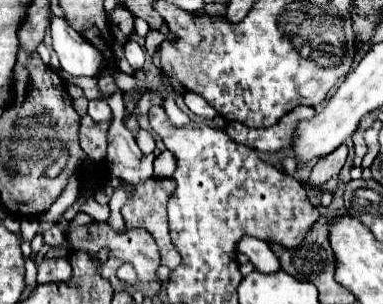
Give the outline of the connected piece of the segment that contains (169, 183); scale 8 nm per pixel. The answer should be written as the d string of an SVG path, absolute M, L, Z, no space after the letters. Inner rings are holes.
M151 179L151 181L145 181L145 183L137 185L135 195L121 209L121 215L125 219L125 225L129 225L129 227L143 227L143 229L147 229L153 235L153 239L159 245L161 265L165 265L169 269L173 269L173 267L177 267L181 263L181 257L179 257L177 249L171 243L169 227L167 227L167 201L173 195L175 187L177 185L175 185L173 179Z

